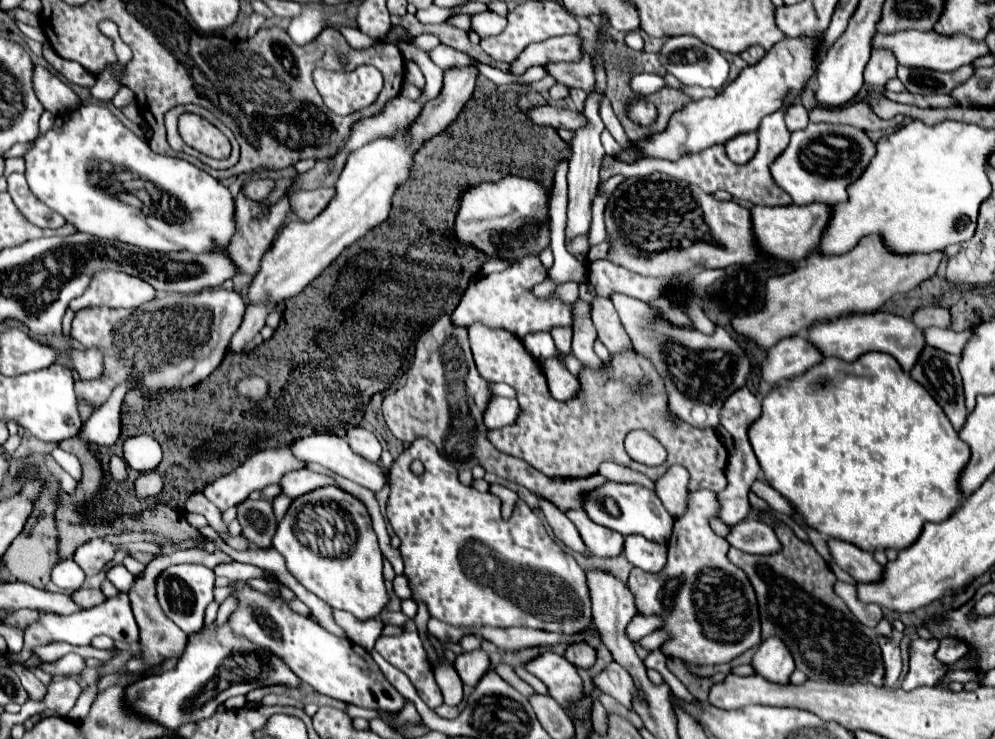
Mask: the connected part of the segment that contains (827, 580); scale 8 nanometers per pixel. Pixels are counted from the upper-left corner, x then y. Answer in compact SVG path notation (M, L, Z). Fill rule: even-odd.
M789 528L789 542L779 554L745 554L729 548L729 560L739 566L757 594L761 638L777 636L785 642L797 668L817 682L837 684L875 684L883 682L883 660L873 628L863 626L847 604L833 592L835 574L829 570L823 556L809 544L795 536Z

